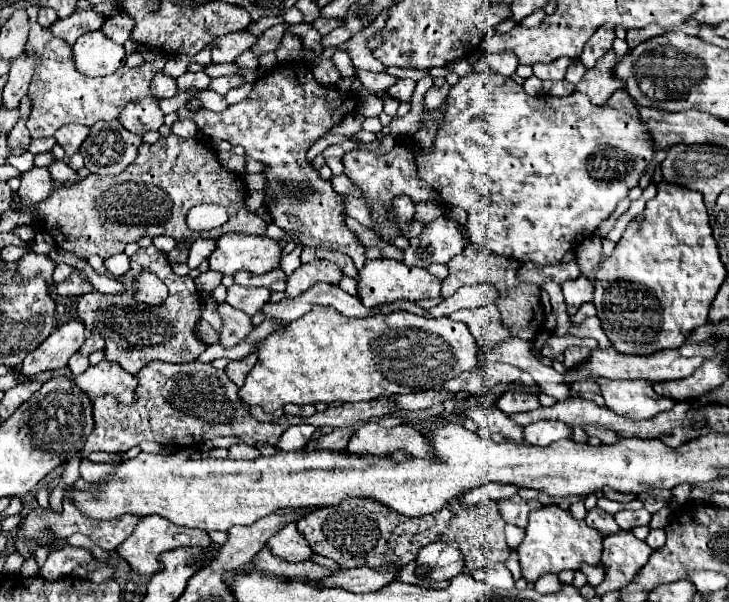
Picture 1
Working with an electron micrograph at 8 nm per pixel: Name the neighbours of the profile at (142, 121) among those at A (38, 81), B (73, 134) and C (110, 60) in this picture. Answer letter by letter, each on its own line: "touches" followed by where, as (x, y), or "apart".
A: touches (131, 101)
B: apart
C: apart

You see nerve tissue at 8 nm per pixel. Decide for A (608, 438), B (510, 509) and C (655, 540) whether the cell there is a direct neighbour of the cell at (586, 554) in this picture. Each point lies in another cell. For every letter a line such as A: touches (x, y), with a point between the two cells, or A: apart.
A: apart
B: touches (528, 516)
C: apart

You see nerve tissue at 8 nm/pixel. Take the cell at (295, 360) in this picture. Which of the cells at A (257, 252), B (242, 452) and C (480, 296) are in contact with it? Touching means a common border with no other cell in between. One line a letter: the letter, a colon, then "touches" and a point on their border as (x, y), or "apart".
A: apart
B: apart
C: touches (440, 316)

